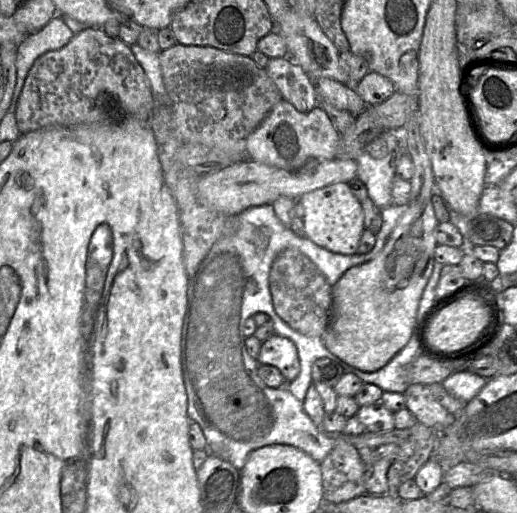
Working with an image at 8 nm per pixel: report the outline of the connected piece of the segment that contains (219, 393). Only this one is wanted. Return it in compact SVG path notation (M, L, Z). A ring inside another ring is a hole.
M264 204L260 206L252 206L244 210L243 212L238 214L238 219L239 219L239 225L236 231L228 236L222 237L219 239L209 250L208 254L206 257L203 259L203 261L200 263L198 266L196 272L194 273L193 276L191 276L188 280L188 290L187 290L187 308L186 308L186 314L184 318L184 323L182 327L182 338L181 338L181 367L182 367L182 374L183 374L183 381L187 393L187 415L189 418L189 421L195 421L197 422L202 431L203 434L206 438L207 441L207 451L209 451L210 454L213 454L229 463L231 463L235 468L238 470L241 470L251 452L253 452L256 449L259 449L264 446L268 445L273 445L273 444L283 444L283 445L289 445L296 447L303 452L307 453L309 456L311 456L312 459L314 459L317 462L321 462L327 455L328 453L333 449L334 447L334 440L332 436L329 434L325 433L319 426L315 425L311 418L307 415L307 413L304 410L303 406L303 401L305 399L307 390L311 383L313 382L312 380L312 365L313 363L320 359L320 358L331 358L334 360L340 360L336 356L334 356L325 346L323 339L320 337L308 337L305 336L295 330L293 330L286 322L284 322L275 312L273 308L273 303L272 303L272 297L271 297L271 292L270 292L270 287L269 287L269 274L270 274L270 269L271 266L274 262L274 260L277 258L277 256L282 253L284 250L288 248L293 248L304 255L306 255L319 269L320 271L324 274L326 277L328 283L333 287L338 280L342 277L342 275L351 267L357 266L360 264L363 264L365 262L368 262L375 257L378 256L378 254L382 251L384 245L386 244L386 241L388 240L390 234L396 227L400 217L403 215L403 213L407 210L407 206L405 205L395 205L391 204L385 208L382 209L382 227L377 232L376 235L376 243L374 248L366 253L366 254L360 254L360 253L355 253L351 255L345 255L345 254L340 254L336 253L333 251L330 251L326 248L323 248L317 244L315 244L313 241L308 239L307 237L300 237L297 236L291 229L289 229L287 226L285 226L276 216L274 209L272 207L272 204ZM257 312L264 312L268 314L271 318L273 328L276 331L276 334L285 336L289 338L297 347L298 351L298 356L299 356L299 361L300 361L300 372L297 375L297 377L287 383L287 387L283 388L272 388L267 386L261 378L258 376L257 369L259 366L259 362L257 359L252 358L246 349L245 346L245 336L243 334L243 324L246 319L249 317L253 317L253 315Z

